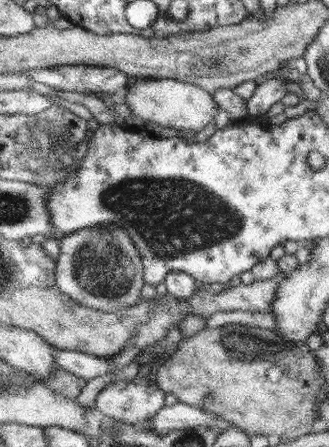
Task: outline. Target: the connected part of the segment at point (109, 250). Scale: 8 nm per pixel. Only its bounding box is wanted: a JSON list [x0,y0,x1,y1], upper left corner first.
[57,226,144,312]

